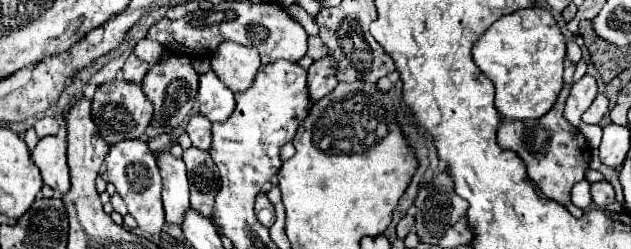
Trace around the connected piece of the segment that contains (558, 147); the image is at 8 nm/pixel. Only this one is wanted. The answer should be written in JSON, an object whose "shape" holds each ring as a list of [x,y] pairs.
{"shape":[[[566,62],[564,64],[564,88],[558,94],[556,104],[550,108],[550,112],[546,112],[546,116],[538,118],[538,120],[522,120],[522,122],[500,122],[498,126],[498,146],[502,150],[514,150],[526,164],[528,170],[528,178],[540,188],[540,192],[550,198],[556,200],[558,204],[562,204],[574,218],[580,218],[584,214],[584,210],[576,208],[570,202],[570,190],[576,182],[584,180],[584,174],[588,170],[588,162],[590,162],[590,146],[586,142],[586,138],[582,136],[580,130],[576,130],[574,126],[570,126],[562,112],[564,112],[564,102],[568,98],[570,92],[570,80],[574,76],[574,64]]]}

